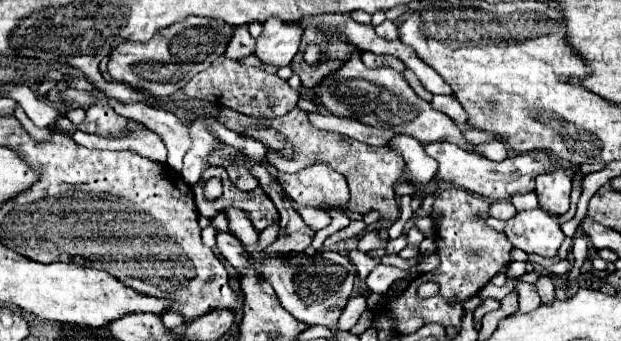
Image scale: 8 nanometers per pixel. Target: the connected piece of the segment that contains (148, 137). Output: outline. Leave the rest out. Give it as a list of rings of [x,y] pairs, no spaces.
[[[137,121],[130,124],[130,131],[123,137],[99,137],[99,135],[75,131],[73,139],[83,147],[91,147],[91,149],[133,149],[141,157],[147,157],[159,163],[167,161],[167,149],[163,141],[159,141],[157,134],[145,129]]]

